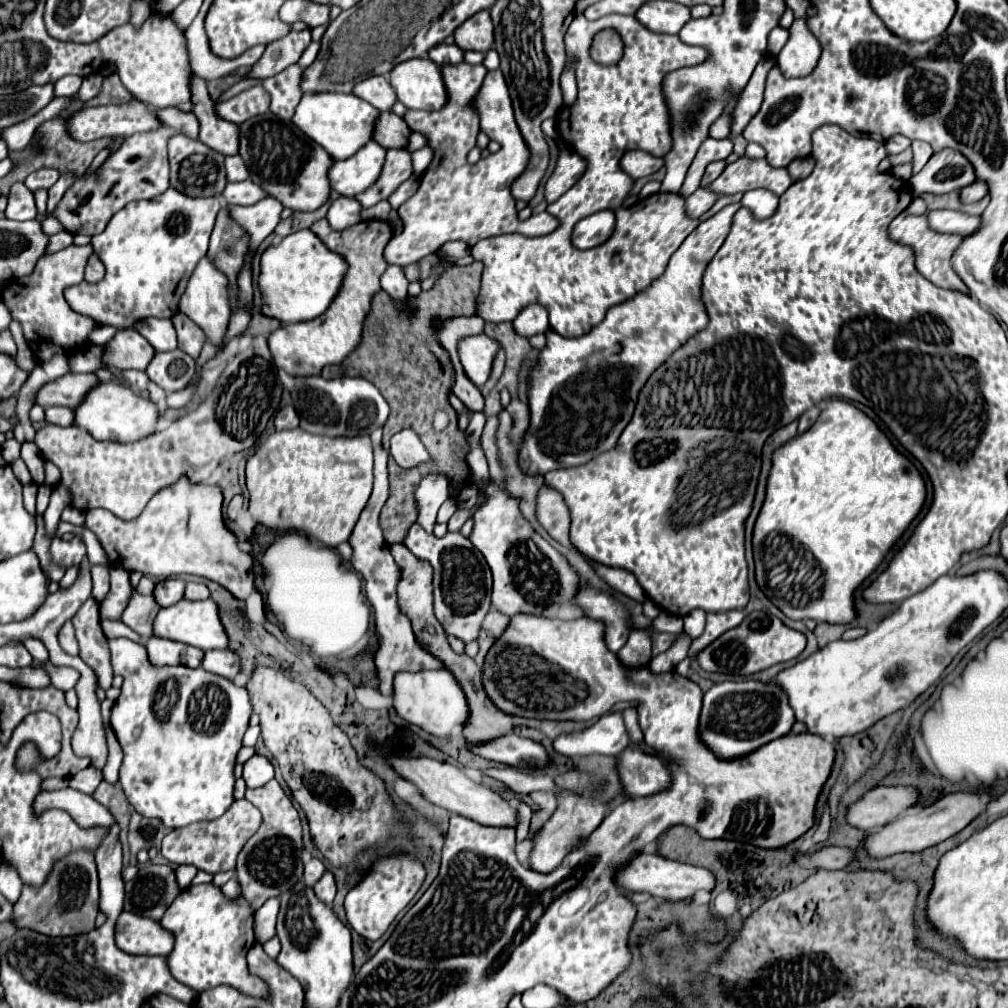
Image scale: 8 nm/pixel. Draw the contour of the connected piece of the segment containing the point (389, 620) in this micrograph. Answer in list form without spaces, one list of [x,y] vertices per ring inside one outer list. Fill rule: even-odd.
[[[383,447],[375,449],[375,485],[373,485],[373,493],[353,529],[353,535],[349,539],[351,547],[353,547],[353,557],[351,557],[351,565],[355,571],[359,571],[365,579],[365,593],[367,599],[373,607],[375,613],[375,625],[377,625],[377,633],[381,635],[381,645],[379,651],[375,653],[375,665],[377,665],[377,673],[381,679],[379,691],[381,695],[393,695],[393,681],[395,681],[395,673],[399,671],[423,671],[423,669],[445,669],[445,665],[433,657],[433,653],[427,653],[427,649],[423,649],[423,645],[419,645],[419,641],[415,639],[415,633],[411,631],[411,623],[405,615],[401,615],[399,605],[397,605],[397,583],[401,579],[401,569],[399,565],[393,561],[389,545],[383,539],[381,527],[379,527],[379,499],[377,499],[377,485],[379,485],[379,475],[383,475]]]

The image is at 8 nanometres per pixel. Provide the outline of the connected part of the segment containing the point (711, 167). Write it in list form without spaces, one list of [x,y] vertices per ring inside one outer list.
[[[725,160],[713,161],[713,163],[709,163],[705,170],[705,174],[701,181],[701,187],[707,187],[707,185],[711,184],[725,169],[727,163]]]

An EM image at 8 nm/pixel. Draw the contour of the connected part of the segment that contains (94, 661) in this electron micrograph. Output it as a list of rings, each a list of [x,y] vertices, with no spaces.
[[[89,597],[71,621],[79,641],[79,657],[95,671],[99,687],[107,691],[113,681],[113,669],[109,663],[109,647],[99,625],[99,603]]]

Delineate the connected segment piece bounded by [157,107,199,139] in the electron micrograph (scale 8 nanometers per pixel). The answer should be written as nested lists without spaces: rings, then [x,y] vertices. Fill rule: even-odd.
[[[157,109],[157,117],[165,123],[171,125],[173,129],[179,129],[179,133],[187,137],[199,137],[199,121],[191,111],[179,111],[179,109]]]

